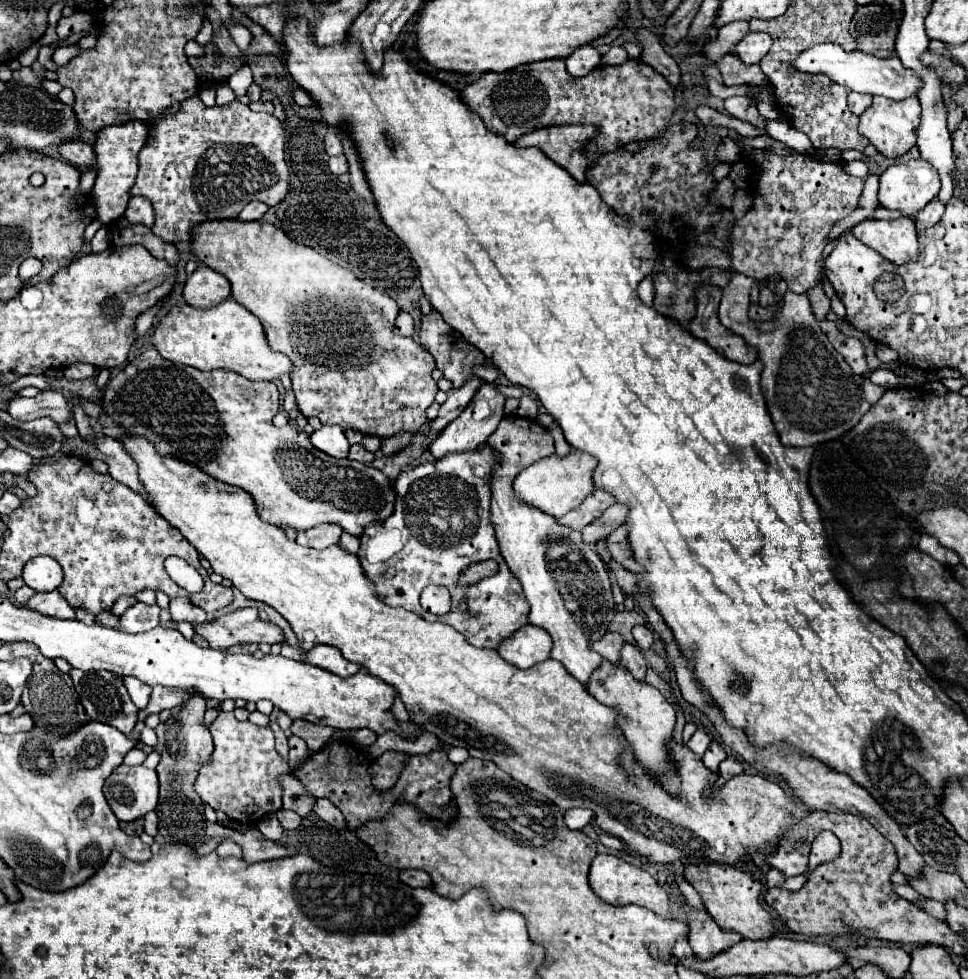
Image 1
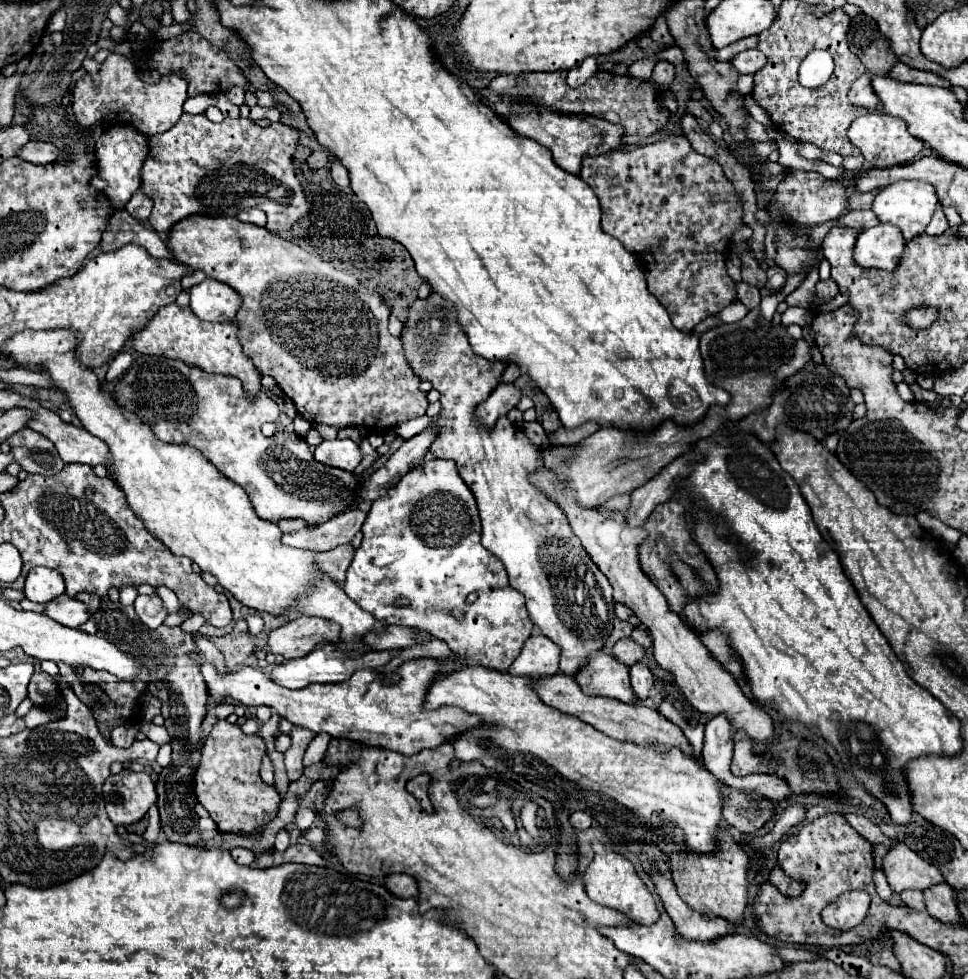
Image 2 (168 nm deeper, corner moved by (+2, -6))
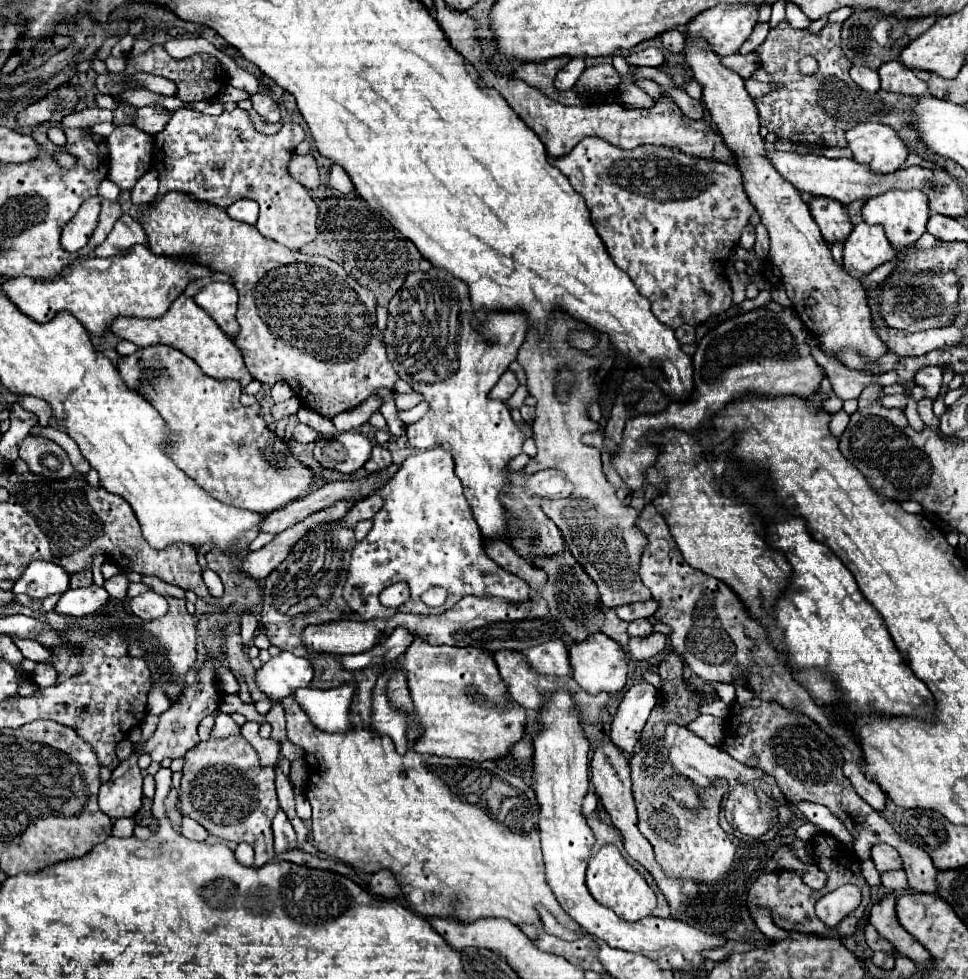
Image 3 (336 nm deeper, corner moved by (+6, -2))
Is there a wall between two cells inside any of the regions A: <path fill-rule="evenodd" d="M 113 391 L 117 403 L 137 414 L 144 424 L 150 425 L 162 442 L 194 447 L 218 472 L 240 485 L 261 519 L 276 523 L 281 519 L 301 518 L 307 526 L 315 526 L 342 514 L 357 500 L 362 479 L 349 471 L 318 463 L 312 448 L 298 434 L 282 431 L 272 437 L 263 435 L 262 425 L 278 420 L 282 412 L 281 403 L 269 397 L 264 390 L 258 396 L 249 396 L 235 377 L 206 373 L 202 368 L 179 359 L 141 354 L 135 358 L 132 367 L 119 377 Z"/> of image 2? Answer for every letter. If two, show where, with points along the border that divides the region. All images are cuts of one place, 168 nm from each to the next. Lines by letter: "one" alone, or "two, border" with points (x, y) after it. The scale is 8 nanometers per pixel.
A: one

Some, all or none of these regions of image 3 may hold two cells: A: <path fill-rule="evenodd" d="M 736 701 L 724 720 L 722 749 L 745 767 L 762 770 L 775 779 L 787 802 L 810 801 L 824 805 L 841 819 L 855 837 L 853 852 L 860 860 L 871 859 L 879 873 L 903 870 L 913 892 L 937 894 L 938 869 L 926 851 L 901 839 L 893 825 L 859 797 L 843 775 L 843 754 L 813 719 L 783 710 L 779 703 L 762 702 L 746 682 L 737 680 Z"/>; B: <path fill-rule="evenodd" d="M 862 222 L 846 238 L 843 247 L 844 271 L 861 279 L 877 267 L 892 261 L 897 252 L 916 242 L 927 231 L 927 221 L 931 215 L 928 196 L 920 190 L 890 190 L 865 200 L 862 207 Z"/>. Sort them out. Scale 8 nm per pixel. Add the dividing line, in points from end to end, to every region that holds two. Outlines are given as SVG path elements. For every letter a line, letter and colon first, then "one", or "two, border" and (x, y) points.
A: two, border (871, 857), (870, 850), (879, 841), (883, 841), (897, 850), (903, 869)
B: two, border (862, 220), (869, 224), (877, 223), (883, 229), (887, 240), (897, 251)

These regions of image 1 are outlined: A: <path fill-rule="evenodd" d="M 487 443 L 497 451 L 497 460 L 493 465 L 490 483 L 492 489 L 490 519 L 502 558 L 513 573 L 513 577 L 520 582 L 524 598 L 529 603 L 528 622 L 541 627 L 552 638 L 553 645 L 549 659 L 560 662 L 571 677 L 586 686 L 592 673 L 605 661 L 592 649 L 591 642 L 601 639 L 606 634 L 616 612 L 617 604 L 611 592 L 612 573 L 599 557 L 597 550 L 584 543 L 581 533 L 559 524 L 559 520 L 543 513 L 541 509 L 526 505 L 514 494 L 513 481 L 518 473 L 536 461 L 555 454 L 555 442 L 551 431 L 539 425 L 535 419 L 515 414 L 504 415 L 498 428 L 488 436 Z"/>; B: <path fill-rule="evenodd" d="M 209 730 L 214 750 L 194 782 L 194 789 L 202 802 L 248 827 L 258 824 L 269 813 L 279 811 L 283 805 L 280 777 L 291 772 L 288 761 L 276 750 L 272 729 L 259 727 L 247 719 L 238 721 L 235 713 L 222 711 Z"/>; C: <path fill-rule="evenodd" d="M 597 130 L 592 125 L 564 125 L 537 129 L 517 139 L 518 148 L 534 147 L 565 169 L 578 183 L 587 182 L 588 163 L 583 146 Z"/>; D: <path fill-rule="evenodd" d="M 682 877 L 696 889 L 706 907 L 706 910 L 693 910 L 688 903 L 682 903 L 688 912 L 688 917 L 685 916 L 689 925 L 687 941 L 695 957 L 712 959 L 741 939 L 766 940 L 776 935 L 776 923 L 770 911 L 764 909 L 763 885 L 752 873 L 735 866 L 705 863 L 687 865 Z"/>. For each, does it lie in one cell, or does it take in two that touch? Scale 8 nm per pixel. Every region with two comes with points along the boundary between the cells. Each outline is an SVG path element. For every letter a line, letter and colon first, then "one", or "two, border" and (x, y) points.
A: one
B: one
C: one
D: two, border (705, 911), (721, 928), (735, 931), (743, 938)

